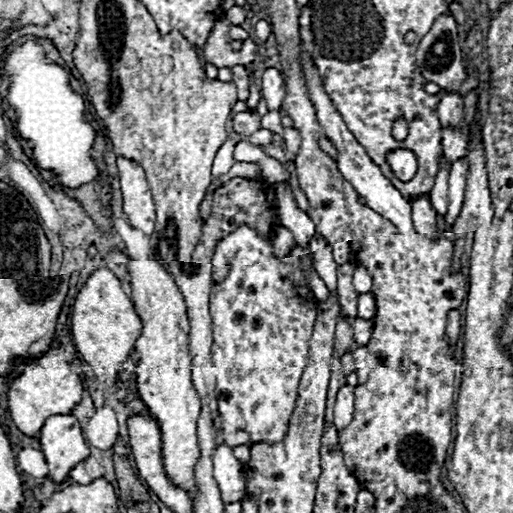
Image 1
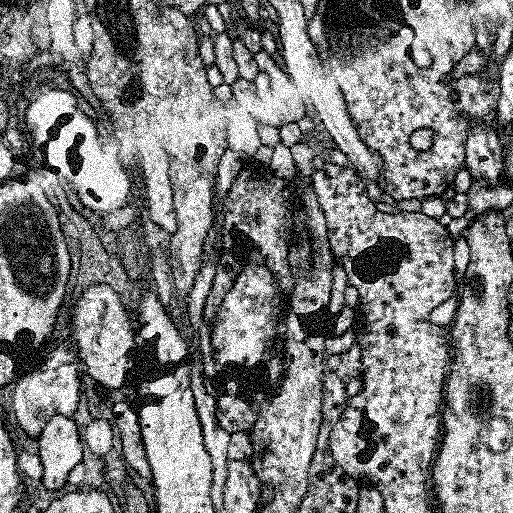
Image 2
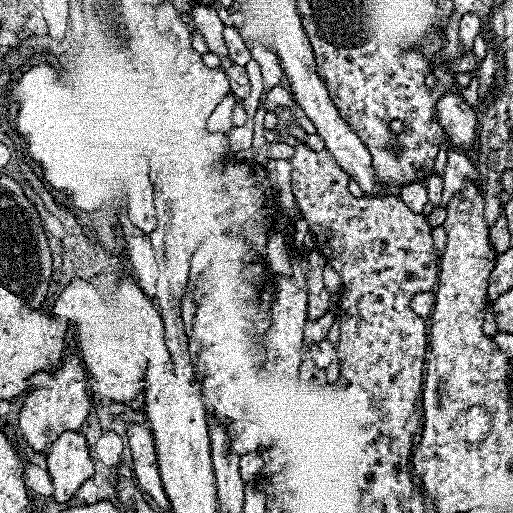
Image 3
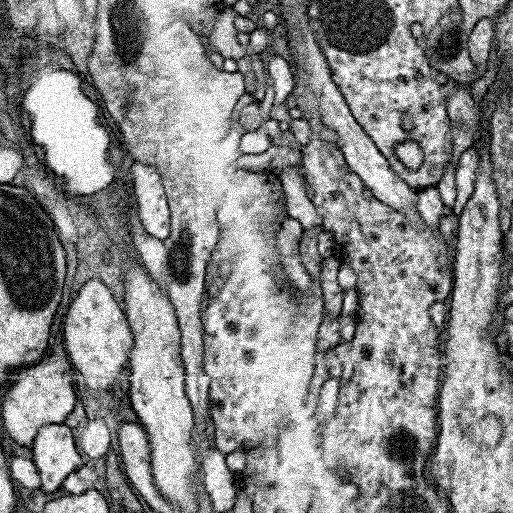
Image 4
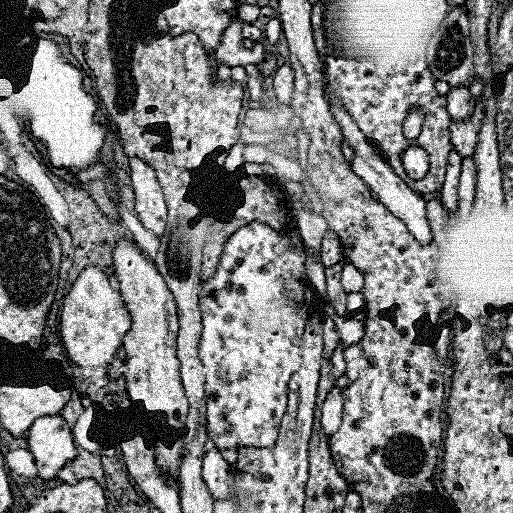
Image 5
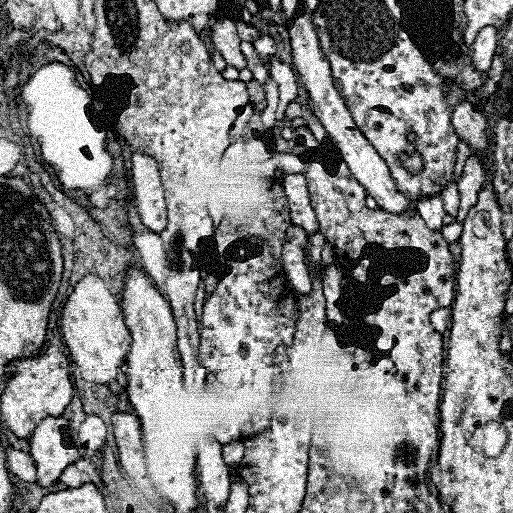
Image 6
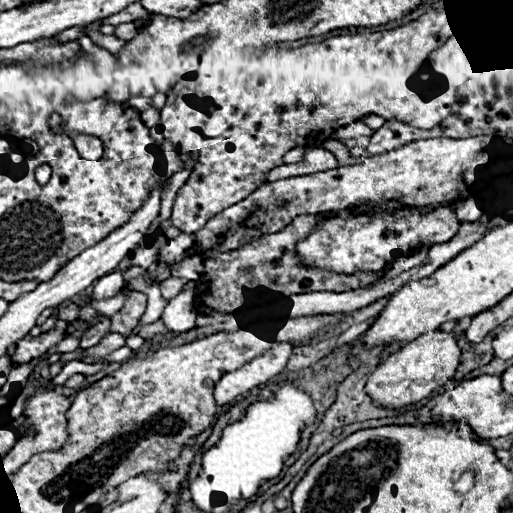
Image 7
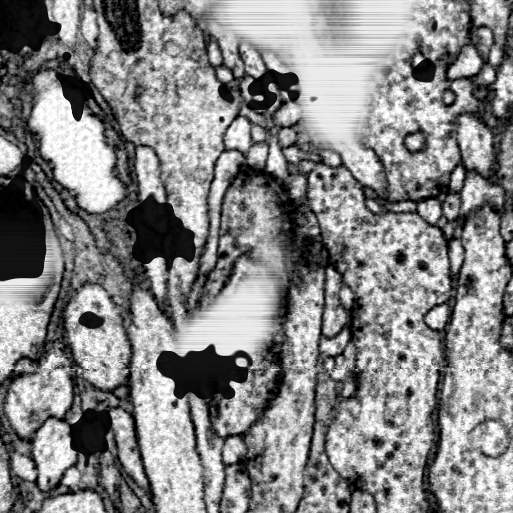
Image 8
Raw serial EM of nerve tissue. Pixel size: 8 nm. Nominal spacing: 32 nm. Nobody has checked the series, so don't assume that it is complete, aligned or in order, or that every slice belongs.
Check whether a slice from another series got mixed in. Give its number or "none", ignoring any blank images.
none

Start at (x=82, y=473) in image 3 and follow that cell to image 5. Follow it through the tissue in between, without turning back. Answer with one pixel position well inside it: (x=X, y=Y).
(x=50, y=439)

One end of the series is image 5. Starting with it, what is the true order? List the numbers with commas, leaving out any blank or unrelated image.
5, 1, 4, 6, 3, 8, 2, 7

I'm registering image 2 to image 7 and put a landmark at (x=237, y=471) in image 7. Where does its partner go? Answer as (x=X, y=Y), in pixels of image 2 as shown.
(x=62, y=144)

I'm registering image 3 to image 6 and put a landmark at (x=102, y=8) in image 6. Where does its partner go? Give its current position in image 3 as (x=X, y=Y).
(x=92, y=7)

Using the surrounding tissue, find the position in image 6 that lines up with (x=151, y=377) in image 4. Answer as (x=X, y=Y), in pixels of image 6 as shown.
(x=148, y=369)

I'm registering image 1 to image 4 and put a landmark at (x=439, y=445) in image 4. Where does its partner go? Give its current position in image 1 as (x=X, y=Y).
(x=453, y=452)

